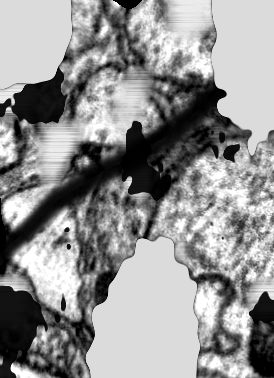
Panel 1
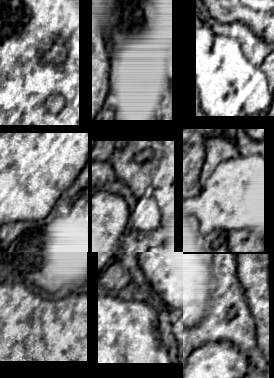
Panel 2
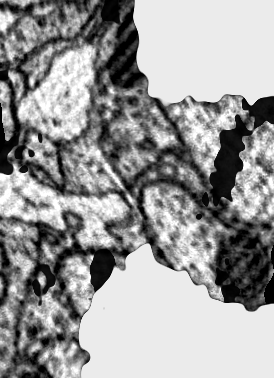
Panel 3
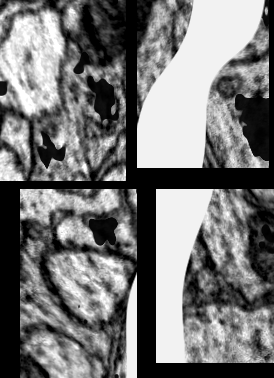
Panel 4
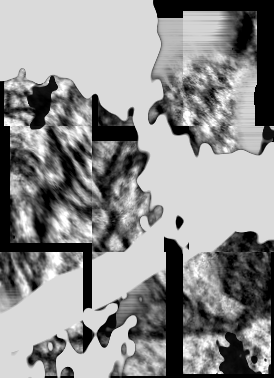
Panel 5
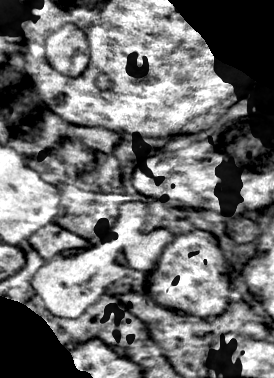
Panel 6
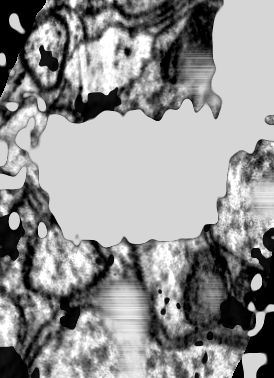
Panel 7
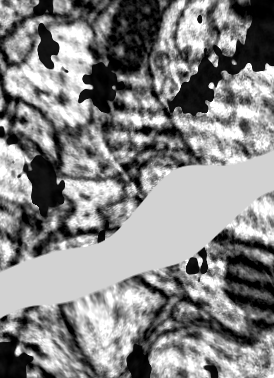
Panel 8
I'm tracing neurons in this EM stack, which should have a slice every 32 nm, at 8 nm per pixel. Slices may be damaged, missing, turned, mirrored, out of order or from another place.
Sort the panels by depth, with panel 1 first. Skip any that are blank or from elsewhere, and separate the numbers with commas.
1, 8, 3, 6, 4, 2, 7, 5

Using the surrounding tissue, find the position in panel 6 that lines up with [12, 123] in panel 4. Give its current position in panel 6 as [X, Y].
[41, 237]

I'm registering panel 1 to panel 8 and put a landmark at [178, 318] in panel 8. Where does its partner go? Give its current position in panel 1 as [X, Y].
[175, 96]

